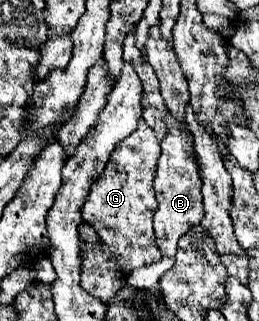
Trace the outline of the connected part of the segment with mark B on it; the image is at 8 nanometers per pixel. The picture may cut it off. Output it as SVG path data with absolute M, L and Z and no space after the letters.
M170 112L164 116L164 124L168 128L168 136L164 136L164 140L160 142L162 154L158 160L158 168L156 168L156 180L154 180L154 190L156 190L156 198L158 198L158 210L154 214L154 230L158 230L156 234L156 242L163 256L174 257L177 252L178 240L188 234L188 230L194 224L202 222L204 216L204 208L202 208L202 180L198 174L198 164L192 152L192 140L190 134L184 130L182 122L176 120Z

